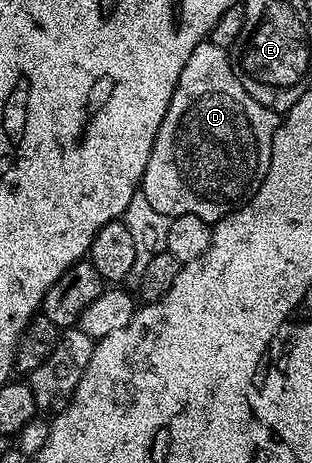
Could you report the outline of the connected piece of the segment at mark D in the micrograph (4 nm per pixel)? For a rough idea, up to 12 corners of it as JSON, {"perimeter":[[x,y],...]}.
{"perimeter":[[191,51],[141,180],[216,223],[263,183],[279,114]]}

